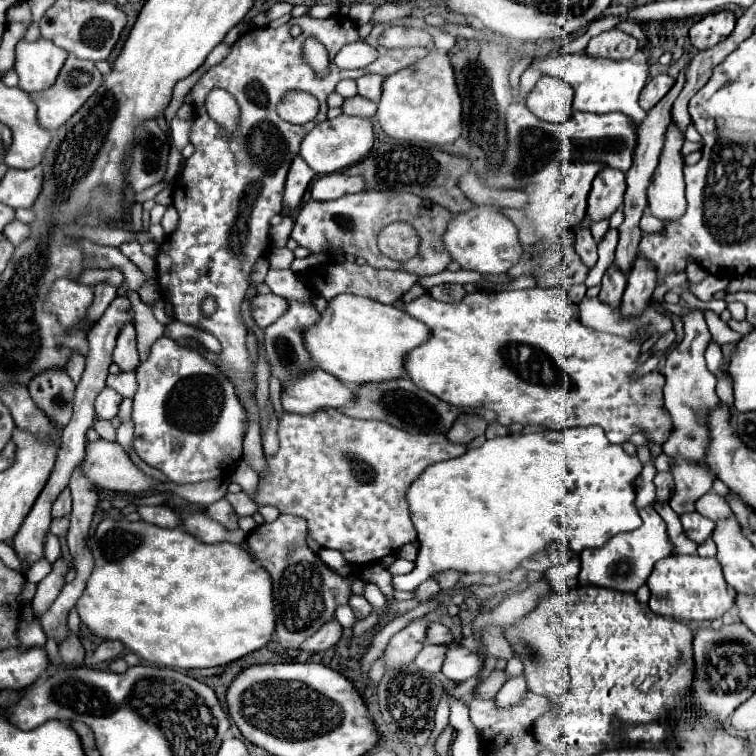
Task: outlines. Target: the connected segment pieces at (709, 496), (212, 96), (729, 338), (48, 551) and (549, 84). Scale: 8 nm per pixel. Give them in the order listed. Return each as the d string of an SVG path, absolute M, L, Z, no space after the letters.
M715 491L705 493L705 495L697 501L697 511L699 511L701 515L709 517L709 519L715 521L715 523L733 517L731 507L729 507L729 505L723 501L723 497L719 497Z
M213 89L206 97L205 108L219 127L235 135L235 131L239 129L239 105L235 97L231 97L231 93L223 89Z
M704 310L705 321L707 323L712 339L720 346L735 343L742 338L742 335L733 331L726 322L722 321L716 313L711 310Z
M49 535L47 541L43 543L43 555L49 559L49 563L55 563L61 555L61 545L59 545L59 539L55 535Z
M543 75L527 95L525 105L543 121L563 123L571 115L573 89L559 77Z

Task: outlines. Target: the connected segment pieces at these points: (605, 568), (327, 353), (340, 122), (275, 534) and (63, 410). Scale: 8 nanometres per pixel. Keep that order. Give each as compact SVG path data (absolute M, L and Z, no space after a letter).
M653 507L641 509L639 515L643 519L643 525L639 529L631 533L619 533L619 537L613 537L607 545L599 549L585 549L581 553L579 585L599 585L619 591L637 591L641 585L645 585L655 563L671 555L671 541L667 537L665 521L661 519L661 515Z
M347 293L331 299L325 313L321 315L321 321L303 333L305 347L311 355L311 359L315 361L315 365L321 367L323 371L335 375L343 383L355 385L355 387L371 383L371 381L391 381L395 377L405 377L407 353L411 349L423 345L423 341L427 341L427 337L429 337L427 325L423 325L421 321L417 321L403 309L399 309L395 305L383 305L383 303L365 299L365 297L347 295Z
M339 115L337 119L327 119L319 125L315 125L305 139L301 141L301 157L307 161L307 165L317 175L327 175L341 171L349 165L359 163L373 147L373 127L369 119L363 117L351 117L351 115Z
M279 515L273 523L263 523L251 531L247 537L247 545L251 555L259 561L259 565L271 575L273 581L273 603L277 613L275 621L275 633L279 643L285 649L297 649L307 637L311 637L319 627L323 627L327 621L333 619L335 609L339 605L345 605L351 597L351 581L347 577L341 577L333 569L329 569L307 545L307 521L297 515Z
M47 369L35 375L27 387L37 407L63 429L71 419L71 405L75 393L75 383L69 379L65 369Z

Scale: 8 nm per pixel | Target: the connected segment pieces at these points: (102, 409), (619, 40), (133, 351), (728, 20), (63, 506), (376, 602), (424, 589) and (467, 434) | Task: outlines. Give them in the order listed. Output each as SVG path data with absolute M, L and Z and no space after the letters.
M105 387L99 397L95 399L95 411L99 419L113 419L119 413L119 405L121 405L123 397L115 391L111 391L109 387Z
M611 29L611 31L605 31L605 33L593 37L583 51L591 57L621 61L621 59L633 57L635 45L637 45L635 37L625 35L621 29Z
M133 321L127 323L117 335L113 363L117 363L121 367L121 371L133 371L139 365L137 343L135 343L135 323Z
M727 9L709 13L689 29L691 43L697 49L709 49L731 35L731 31L735 29L735 21L737 21L735 13Z
M65 489L65 491L57 497L57 501L53 503L51 517L57 519L57 517L65 517L65 515L69 515L69 513L71 513L71 491Z
M367 583L367 585L365 585L365 599L367 599L375 609L383 609L385 603L387 603L385 595L381 593L381 589L379 589L377 585L373 585L373 583Z
M427 579L425 583L421 583L415 591L413 591L413 599L415 601L427 601L427 599L431 599L433 595L437 595L441 591L441 587L439 587L439 583L435 581L435 579Z
M463 413L455 425L449 429L447 433L447 439L449 441L455 441L455 443L469 443L473 441L477 435L483 435L487 429L487 421L483 421L481 417L477 415L469 415L469 413Z

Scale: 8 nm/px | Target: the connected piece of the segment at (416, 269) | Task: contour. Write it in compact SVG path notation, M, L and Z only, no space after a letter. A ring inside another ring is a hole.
M363 191L357 195L339 197L335 201L307 201L295 219L295 227L291 237L299 243L299 247L309 249L311 253L329 253L329 255L353 255L363 257L375 269L405 269L419 277L435 275L447 269L451 257L443 247L441 235L443 227L451 221L453 213L445 211L441 205L415 197L413 193L379 193L379 191ZM395 221L405 221L413 225L419 235L419 253L407 263L393 261L385 257L377 247L377 235L383 227Z

